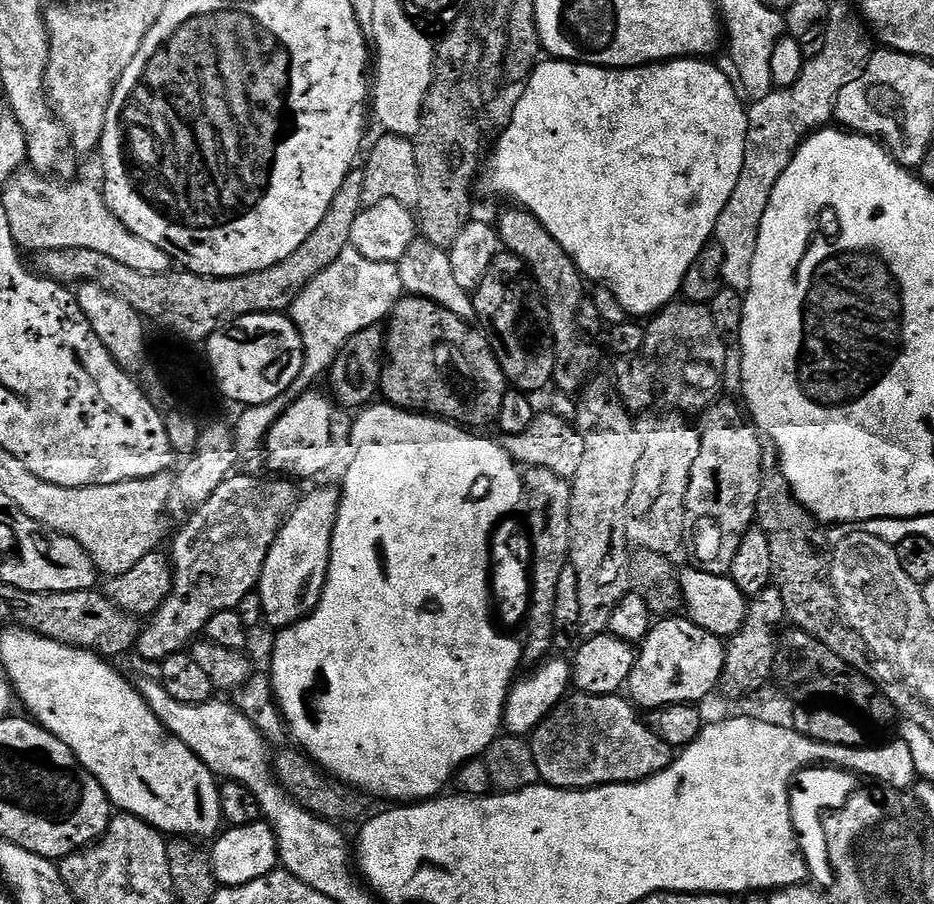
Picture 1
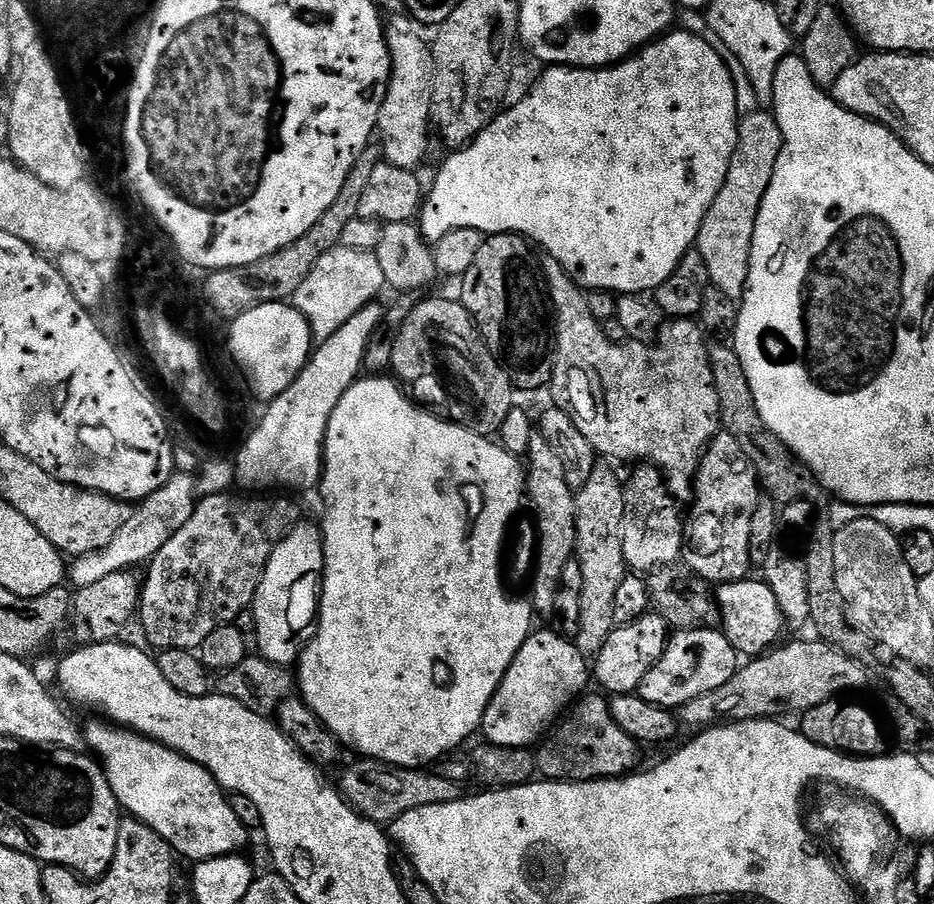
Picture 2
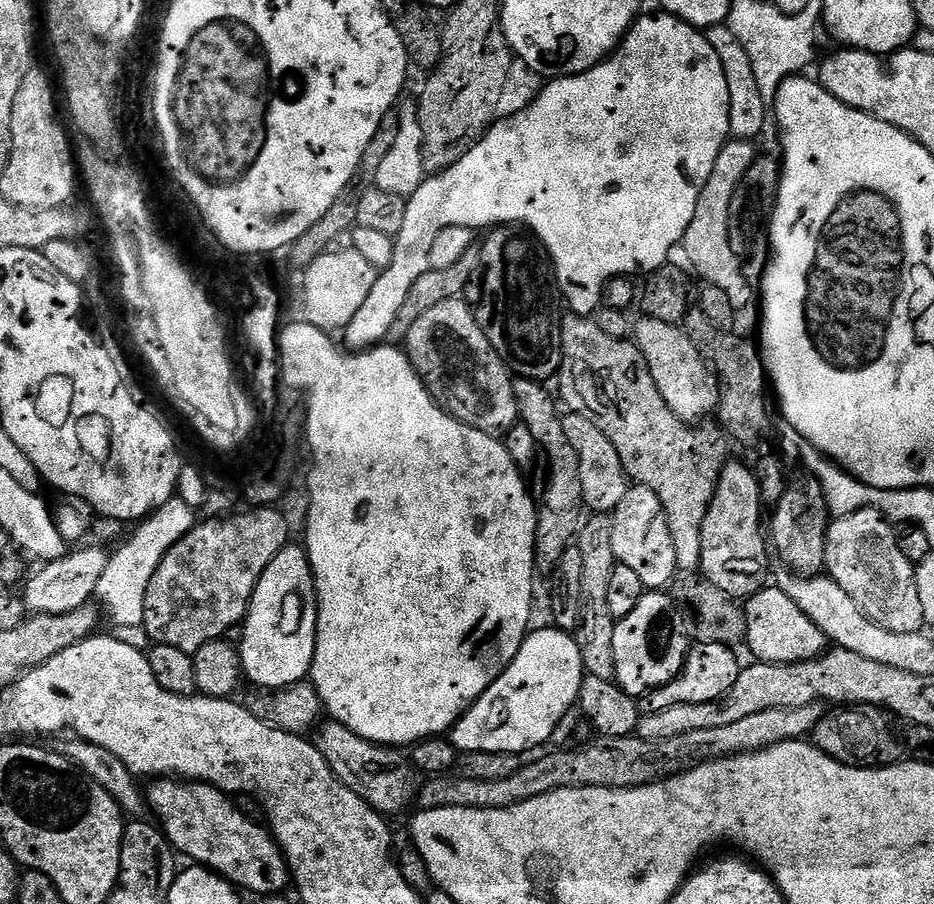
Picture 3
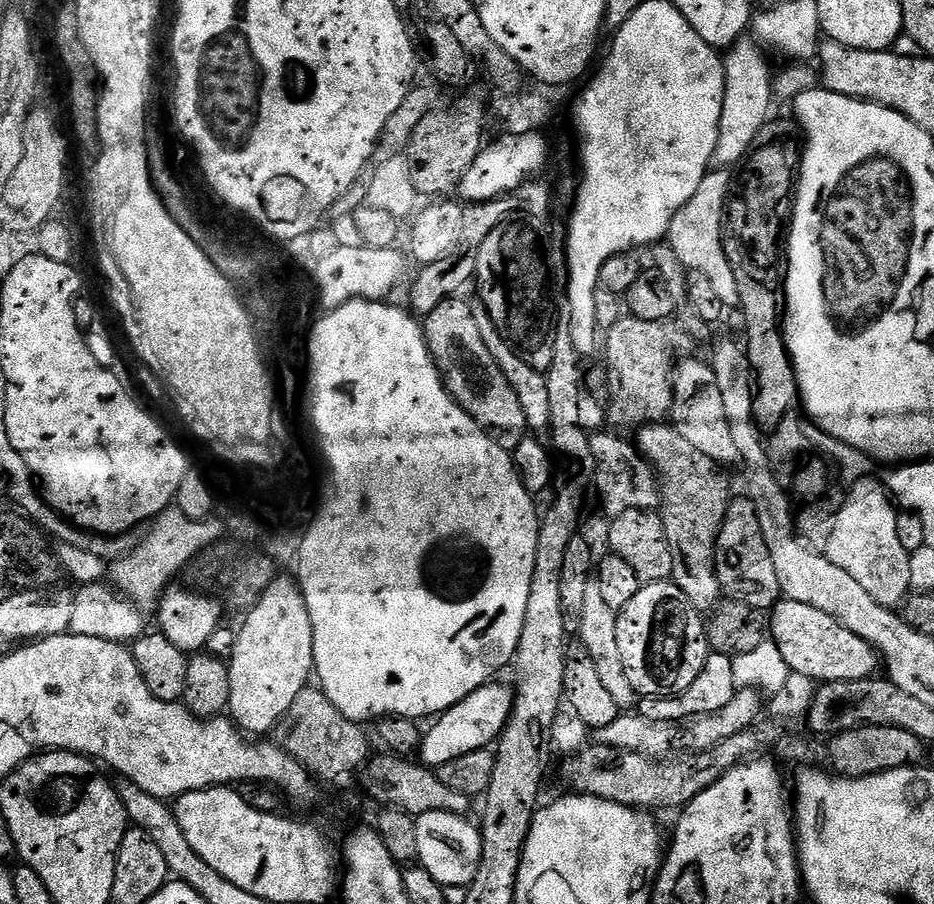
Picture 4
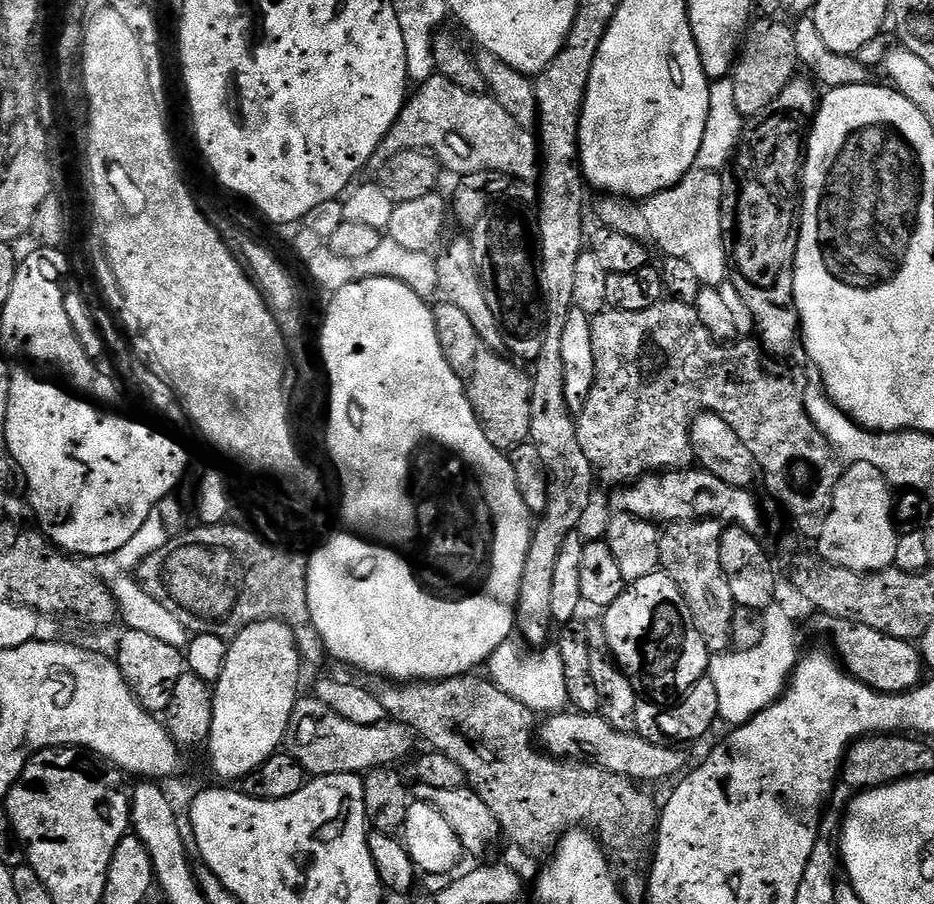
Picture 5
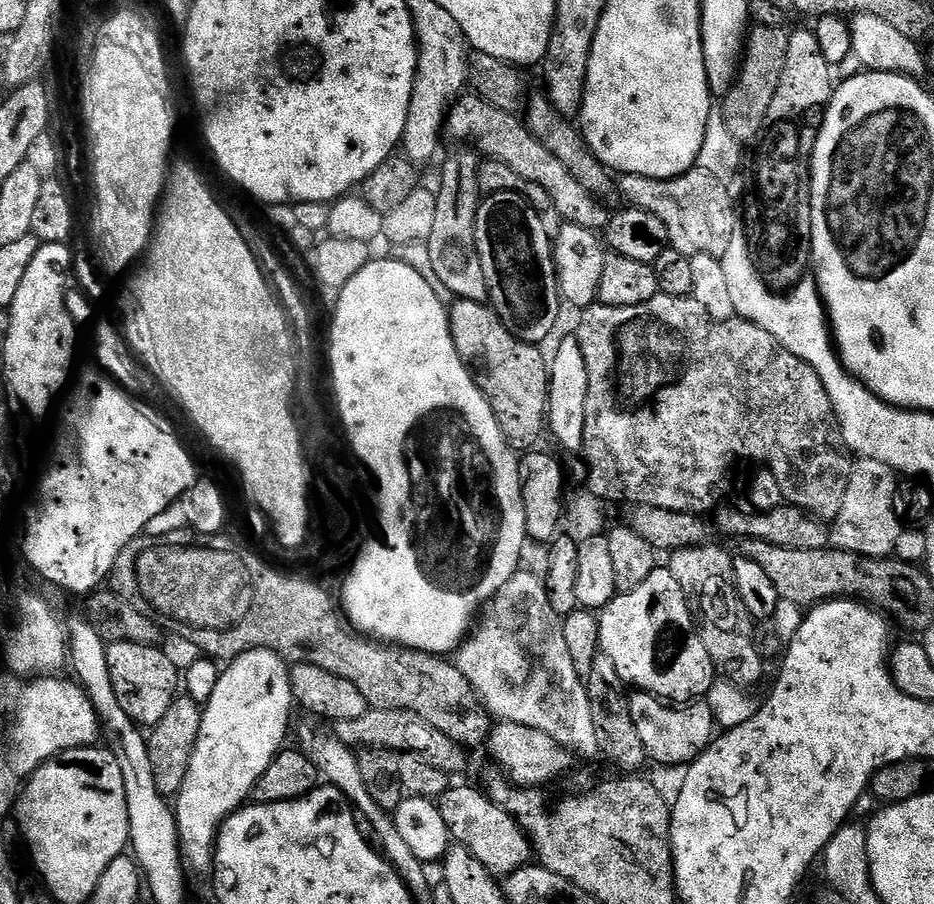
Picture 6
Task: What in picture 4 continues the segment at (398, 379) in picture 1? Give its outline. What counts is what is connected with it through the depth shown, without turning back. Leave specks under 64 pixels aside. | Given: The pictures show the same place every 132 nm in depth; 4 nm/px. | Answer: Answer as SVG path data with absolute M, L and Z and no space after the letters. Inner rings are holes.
M464 298L442 302L432 313L423 317L424 338L449 394L498 446L515 453L530 432L526 414L522 412L518 394L514 394L514 386L510 386L506 374L498 370L498 362L490 358L490 350L486 350L486 342L482 342L482 333L478 330L472 310L473 305L467 304Z

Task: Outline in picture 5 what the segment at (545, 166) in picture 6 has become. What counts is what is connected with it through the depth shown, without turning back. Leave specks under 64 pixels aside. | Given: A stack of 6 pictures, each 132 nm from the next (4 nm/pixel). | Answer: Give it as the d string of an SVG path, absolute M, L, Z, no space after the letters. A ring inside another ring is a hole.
M439 74L409 95L394 126L372 155L371 167L382 170L403 152L427 152L436 157L441 169L449 168L457 177L497 172L532 182L542 172L538 140L529 129L514 122L491 95L462 90L462 86Z

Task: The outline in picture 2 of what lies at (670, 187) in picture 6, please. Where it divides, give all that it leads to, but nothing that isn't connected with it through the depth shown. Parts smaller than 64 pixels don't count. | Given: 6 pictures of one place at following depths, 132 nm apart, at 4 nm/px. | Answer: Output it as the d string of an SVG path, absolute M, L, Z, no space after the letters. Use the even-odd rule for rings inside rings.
M771 111L752 112L749 116L743 117L739 125L738 146L734 150L734 158L730 158L730 170L726 170L726 182L722 182L722 190L718 190L718 198L714 198L710 210L706 210L706 218L702 222L699 234L696 235L694 245L695 251L700 252L706 262L711 287L717 288L722 294L726 294L726 298L737 302L744 299L744 287L748 281L752 239L758 210L770 186L770 178L774 178L774 166L778 166L778 154L784 145L784 135Z

